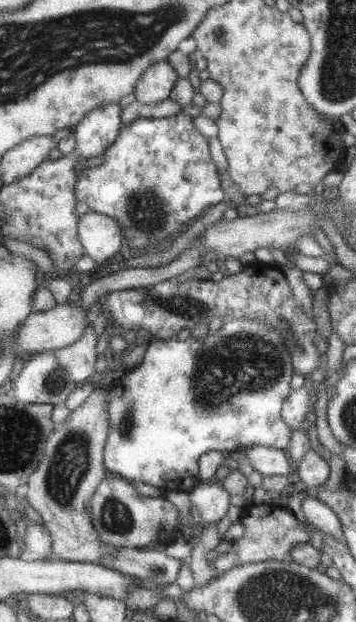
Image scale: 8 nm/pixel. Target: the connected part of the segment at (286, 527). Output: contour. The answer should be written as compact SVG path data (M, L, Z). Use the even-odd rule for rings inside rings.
M268 501L262 504L251 503L244 507L239 516L239 523L244 527L244 534L236 541L232 541L228 552L217 555L214 561L215 572L223 574L230 568L247 563L260 563L265 561L282 561L289 556L289 551L297 543L307 543L309 532L303 528L291 510L279 505L271 505Z

